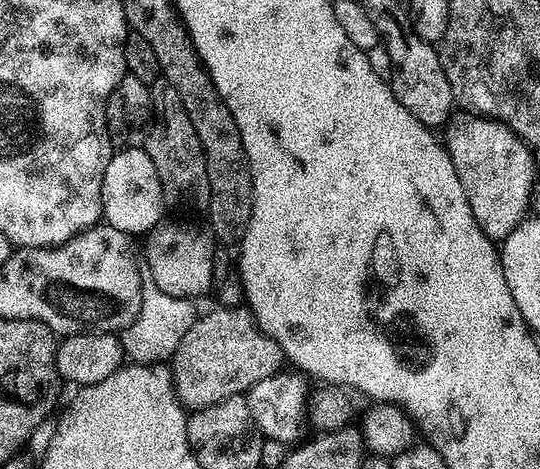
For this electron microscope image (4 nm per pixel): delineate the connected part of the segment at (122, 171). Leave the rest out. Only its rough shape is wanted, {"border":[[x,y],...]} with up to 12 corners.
{"border":[[145,147],[115,151],[103,173],[103,219],[133,236],[166,211]]}

